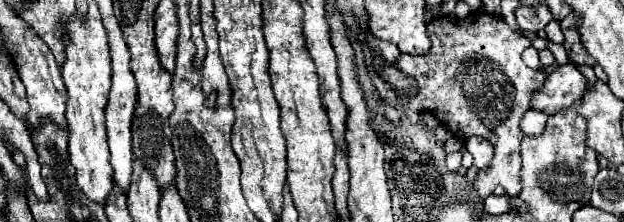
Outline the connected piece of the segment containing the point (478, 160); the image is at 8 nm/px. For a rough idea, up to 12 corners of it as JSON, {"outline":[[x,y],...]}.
{"outline":[[485,138],[465,140],[473,166],[483,170],[493,160]]}

